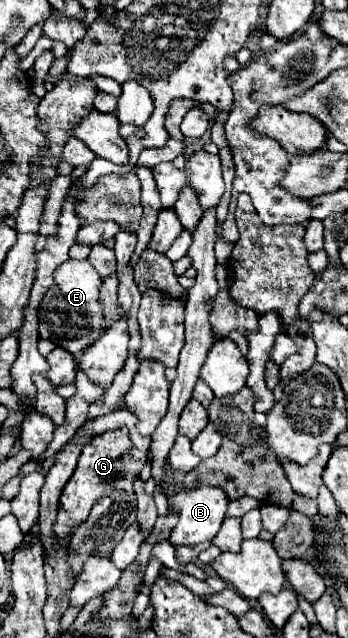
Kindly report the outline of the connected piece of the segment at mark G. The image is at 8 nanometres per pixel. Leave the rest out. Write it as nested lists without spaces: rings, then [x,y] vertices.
[[[126,427],[106,431],[106,433],[90,439],[84,445],[82,455],[78,459],[78,465],[76,465],[70,481],[66,483],[66,487],[62,491],[62,497],[60,497],[62,511],[58,513],[58,521],[54,527],[54,533],[58,535],[58,539],[70,541],[74,527],[80,525],[88,517],[92,505],[98,503],[100,497],[110,495],[112,491],[134,493],[134,475],[138,475],[146,463],[148,463],[146,451],[140,451],[132,445]]]

